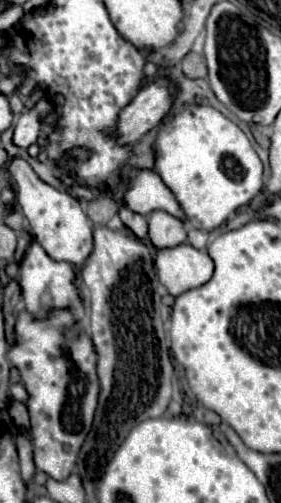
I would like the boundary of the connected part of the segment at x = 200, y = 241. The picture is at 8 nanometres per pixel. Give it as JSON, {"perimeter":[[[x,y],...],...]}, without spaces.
{"perimeter":[[[198,228],[188,230],[188,244],[194,246],[194,248],[198,248],[198,250],[204,250],[206,244],[208,244],[208,232],[198,230]]]}

